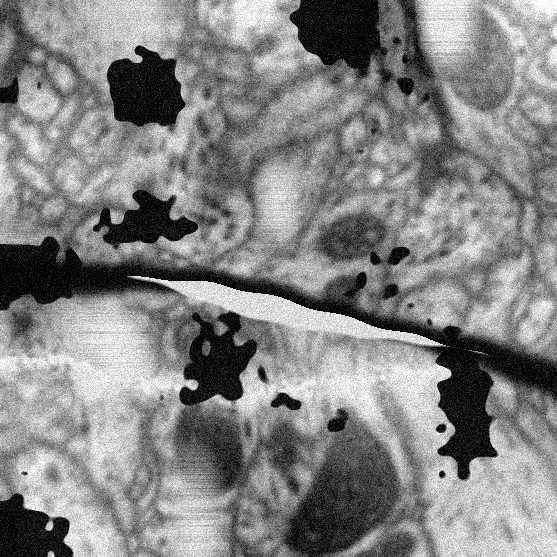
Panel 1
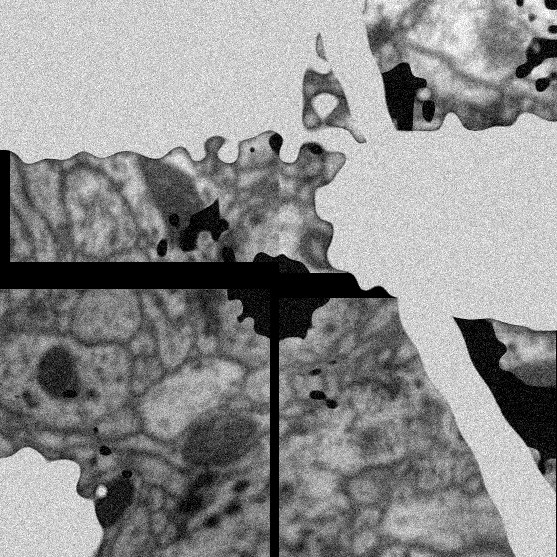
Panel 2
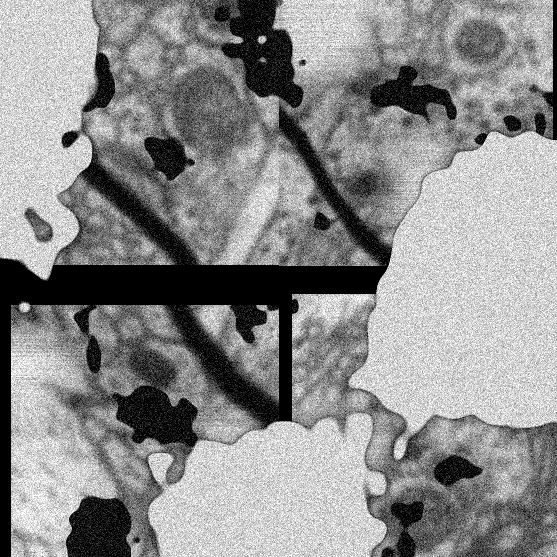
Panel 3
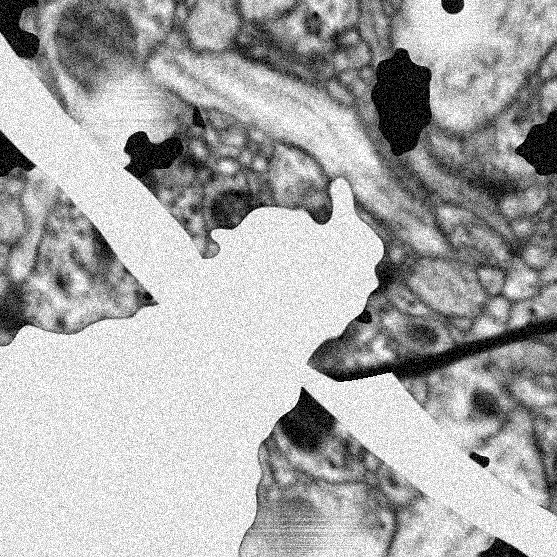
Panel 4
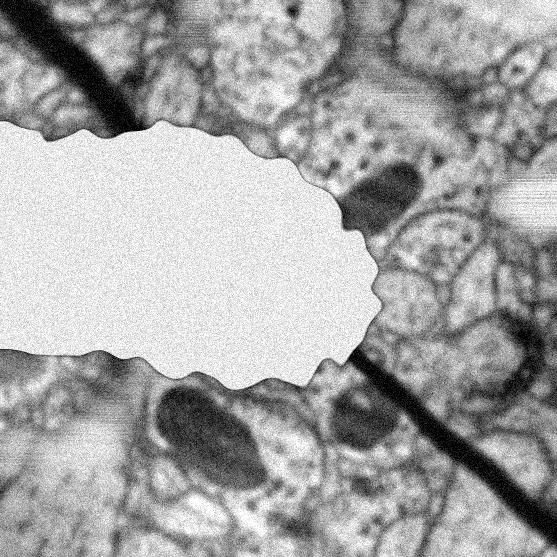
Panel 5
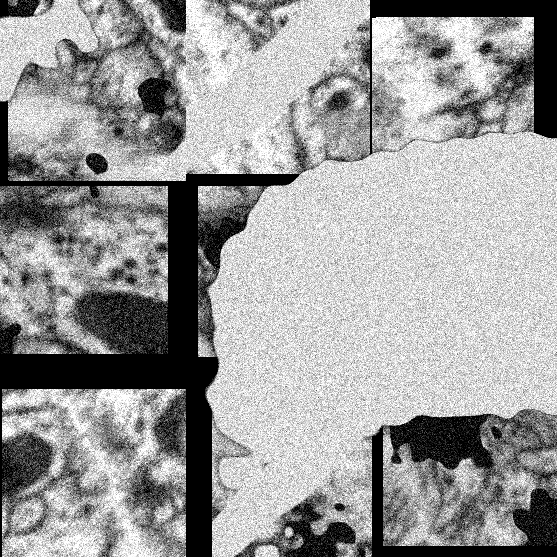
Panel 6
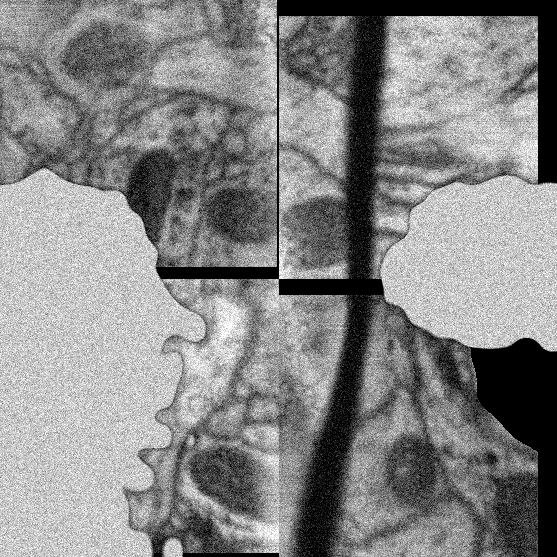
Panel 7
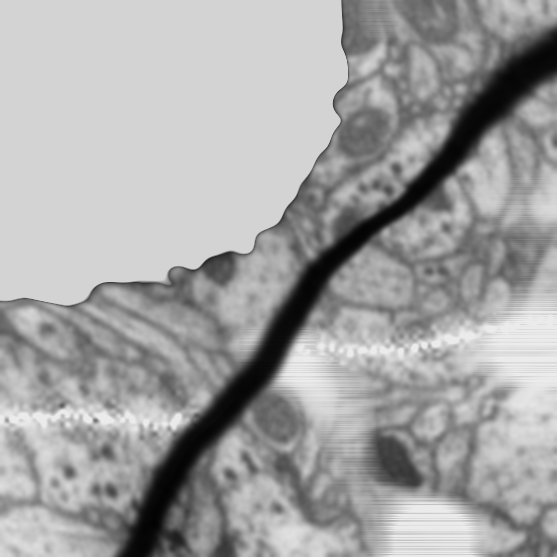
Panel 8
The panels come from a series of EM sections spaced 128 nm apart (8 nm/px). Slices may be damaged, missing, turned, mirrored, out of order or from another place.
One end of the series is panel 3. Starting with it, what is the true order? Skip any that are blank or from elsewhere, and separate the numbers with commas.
3, 8, 2, 6, 5, 1, 4, 7

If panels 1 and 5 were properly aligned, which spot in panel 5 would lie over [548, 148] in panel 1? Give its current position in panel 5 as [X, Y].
[43, 119]

